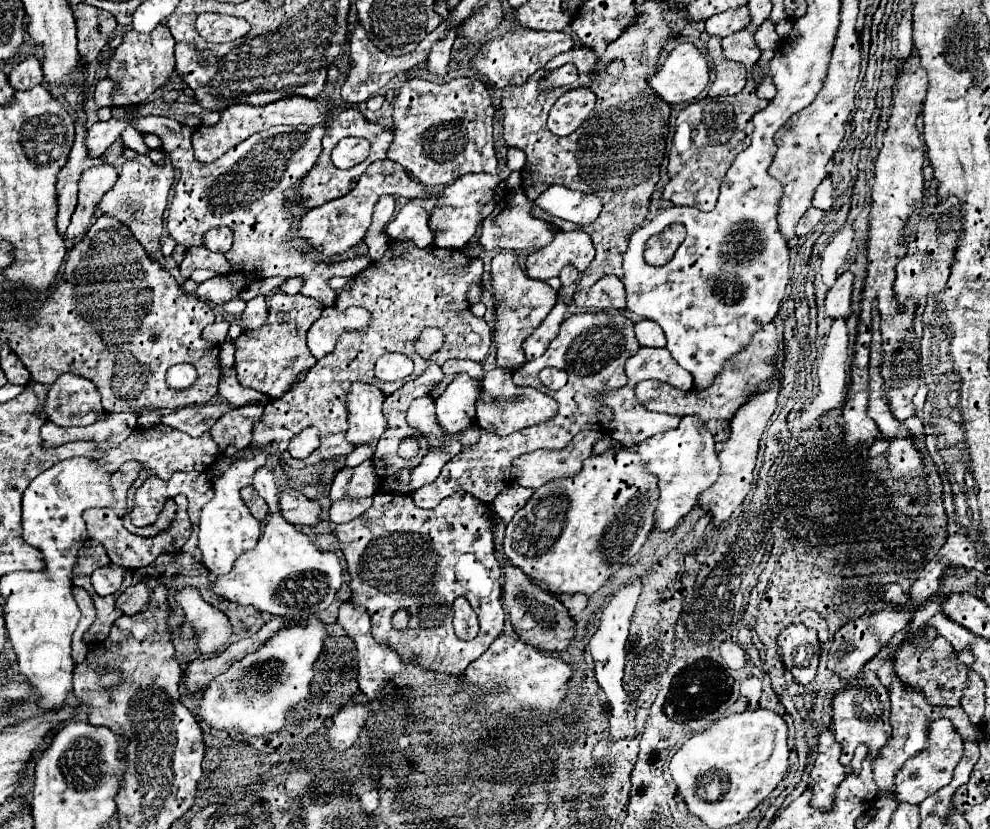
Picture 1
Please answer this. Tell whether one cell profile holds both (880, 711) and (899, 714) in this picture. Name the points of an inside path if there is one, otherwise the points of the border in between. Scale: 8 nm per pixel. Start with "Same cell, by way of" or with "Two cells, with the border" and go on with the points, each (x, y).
Two cells, with the border (871, 761), (877, 759), (878, 752), (881, 752), (881, 749), (885, 747), (886, 742), (890, 739), (890, 734), (892, 734), (889, 688)

